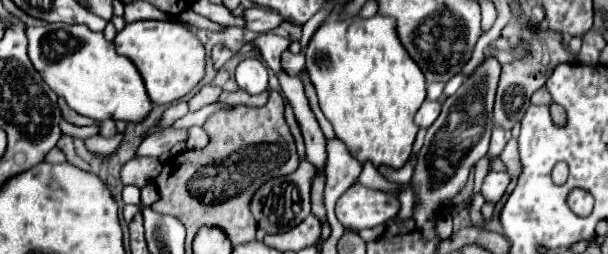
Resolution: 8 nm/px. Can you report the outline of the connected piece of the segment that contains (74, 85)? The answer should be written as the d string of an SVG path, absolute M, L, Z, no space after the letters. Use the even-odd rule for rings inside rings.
M48 23L42 27L28 27L26 37L30 41L28 55L34 69L76 113L94 121L112 119L140 123L152 111L154 105L138 69L126 57L120 57L114 43L108 43L102 33L94 33L86 25Z

